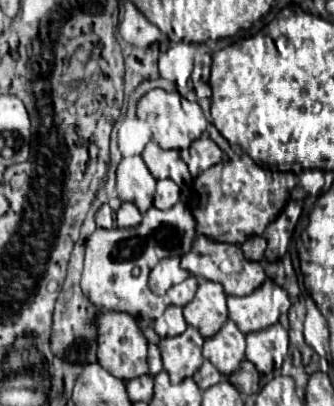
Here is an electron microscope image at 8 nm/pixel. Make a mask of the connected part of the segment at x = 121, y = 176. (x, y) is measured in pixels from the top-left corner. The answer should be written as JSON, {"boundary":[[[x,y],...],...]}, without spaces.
{"boundary":[[[123,157],[117,167],[117,193],[121,201],[131,201],[141,213],[153,205],[155,179],[141,157]]]}

